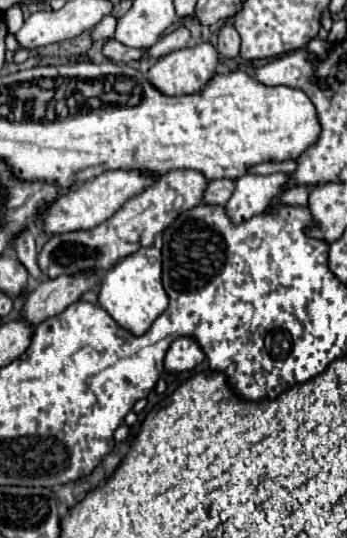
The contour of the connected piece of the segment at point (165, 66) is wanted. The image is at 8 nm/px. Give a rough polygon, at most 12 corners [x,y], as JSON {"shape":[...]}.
{"shape":[[201,43],[161,57],[147,79],[163,95],[197,93],[217,49]]}

